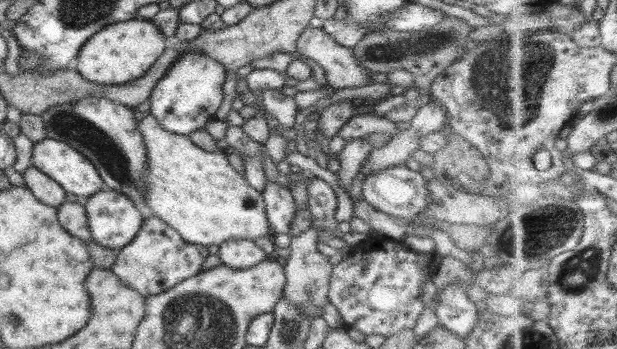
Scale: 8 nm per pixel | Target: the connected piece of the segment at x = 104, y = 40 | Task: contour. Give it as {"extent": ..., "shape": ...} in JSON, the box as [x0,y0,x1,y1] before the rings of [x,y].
{"extent":[73,17,166,85],"shape":[[[136,17],[113,22],[94,33],[74,59],[73,68],[86,80],[104,85],[118,85],[142,77],[166,49],[165,35],[151,20]]]}

